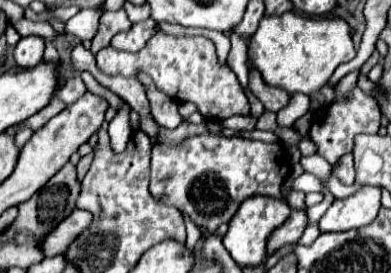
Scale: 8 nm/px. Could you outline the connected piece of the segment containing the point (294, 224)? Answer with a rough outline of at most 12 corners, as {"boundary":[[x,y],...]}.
{"boundary":[[291,210],[271,234],[267,254],[297,242],[307,228],[307,210]]}

